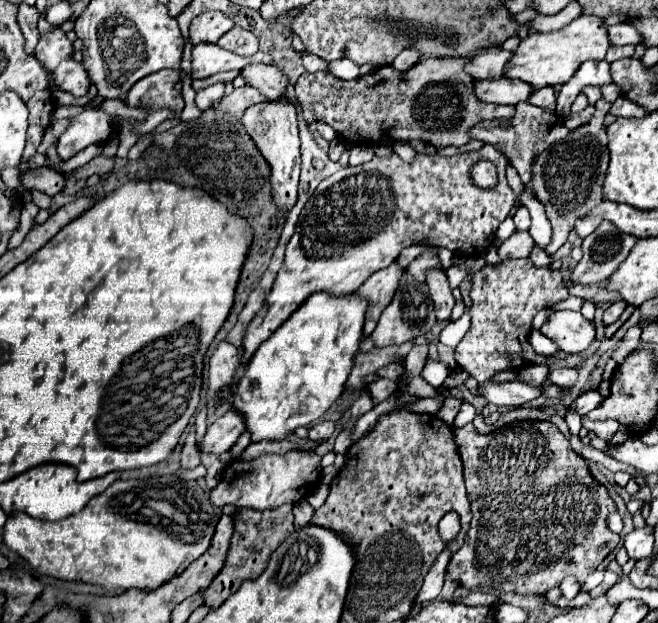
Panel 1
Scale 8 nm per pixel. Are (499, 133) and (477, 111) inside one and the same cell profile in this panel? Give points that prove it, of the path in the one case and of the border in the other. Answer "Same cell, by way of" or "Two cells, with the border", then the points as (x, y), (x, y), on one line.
Two cells, with the border (473, 138), (471, 135), (472, 128), (475, 128), (478, 124), (487, 121), (508, 123), (513, 118), (516, 105)

